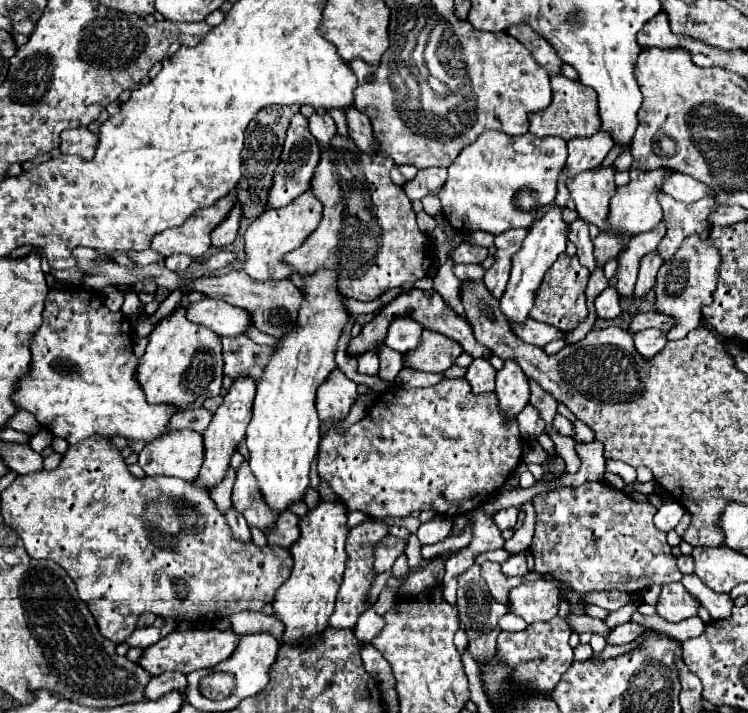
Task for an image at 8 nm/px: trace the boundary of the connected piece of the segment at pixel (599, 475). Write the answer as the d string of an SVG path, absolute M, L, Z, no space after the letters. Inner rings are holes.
M590 442L590 444L576 444L576 452L582 460L582 466L576 474L564 474L560 478L556 478L550 488L556 486L580 486L584 482L592 482L592 480L602 480L604 472L602 470L602 444L600 442Z

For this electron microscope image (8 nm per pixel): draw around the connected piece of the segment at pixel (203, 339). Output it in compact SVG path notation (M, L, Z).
M180 308L152 330L146 354L136 366L136 380L148 404L172 404L178 412L184 412L188 408L200 408L206 398L220 394L222 366L220 336L206 330L206 326L190 322Z

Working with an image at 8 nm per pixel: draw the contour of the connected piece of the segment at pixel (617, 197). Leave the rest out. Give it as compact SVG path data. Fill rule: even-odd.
M666 168L642 172L638 180L620 186L610 200L610 224L630 234L650 232L662 220L658 194L668 172Z

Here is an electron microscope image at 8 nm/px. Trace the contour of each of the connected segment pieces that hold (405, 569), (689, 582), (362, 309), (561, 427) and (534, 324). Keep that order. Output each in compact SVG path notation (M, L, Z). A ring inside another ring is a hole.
M402 554L402 556L399 556L396 559L396 562L394 562L392 566L392 575L400 579L402 581L401 585L403 585L405 582L405 578L401 577L407 576L408 572L409 572L409 566L406 555Z
M696 574L684 576L682 584L700 600L700 604L710 612L710 616L714 620L718 618L728 618L732 614L732 598L728 594L718 594L714 590L710 590L708 586L702 584L702 580Z
M397 287L385 292L382 296L372 302L364 303L352 300L352 298L345 298L344 304L346 304L346 309L352 315L374 313L375 311L378 312L403 292L404 290L402 287Z
M559 413L554 417L553 426L564 436L572 437L572 434L574 434L573 424Z
M526 318L526 322L522 324L510 324L514 334L526 342L526 344L534 344L534 346L544 346L548 344L550 340L556 340L556 338L564 338L566 334L560 332L560 330L554 330L554 326L550 324L544 324L544 322L538 322L538 320L532 320L532 318Z

